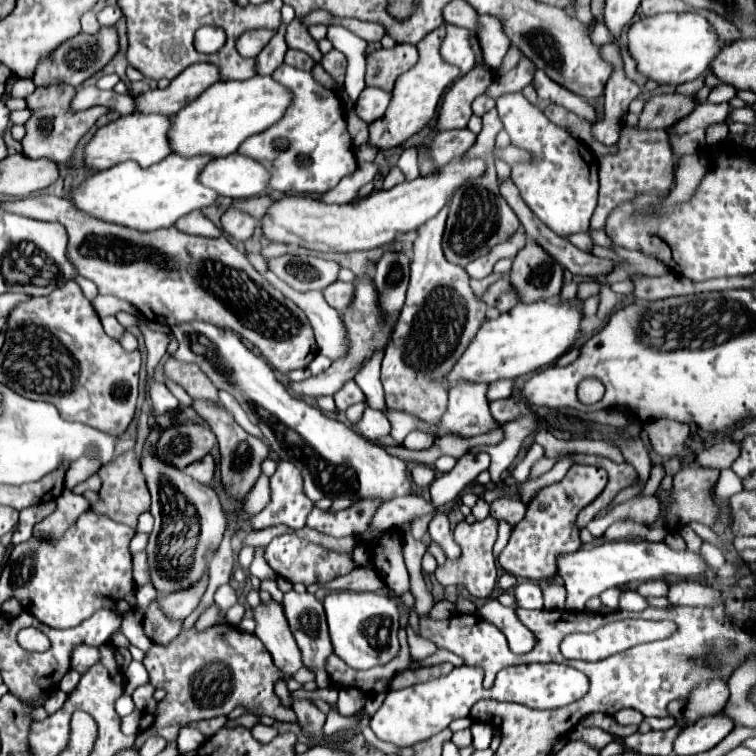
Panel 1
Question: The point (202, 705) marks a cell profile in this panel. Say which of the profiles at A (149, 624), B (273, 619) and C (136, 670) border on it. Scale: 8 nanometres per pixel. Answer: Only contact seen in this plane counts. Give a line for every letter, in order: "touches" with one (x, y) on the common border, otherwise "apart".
A: touches (169, 642)
B: touches (270, 654)
C: touches (147, 671)

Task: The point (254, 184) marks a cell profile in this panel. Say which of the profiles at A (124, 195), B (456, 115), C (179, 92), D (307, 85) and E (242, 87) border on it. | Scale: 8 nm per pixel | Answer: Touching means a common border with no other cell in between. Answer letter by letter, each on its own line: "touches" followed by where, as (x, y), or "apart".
A: touches (205, 184)
B: apart
C: apart
D: touches (259, 163)
E: touches (226, 155)

